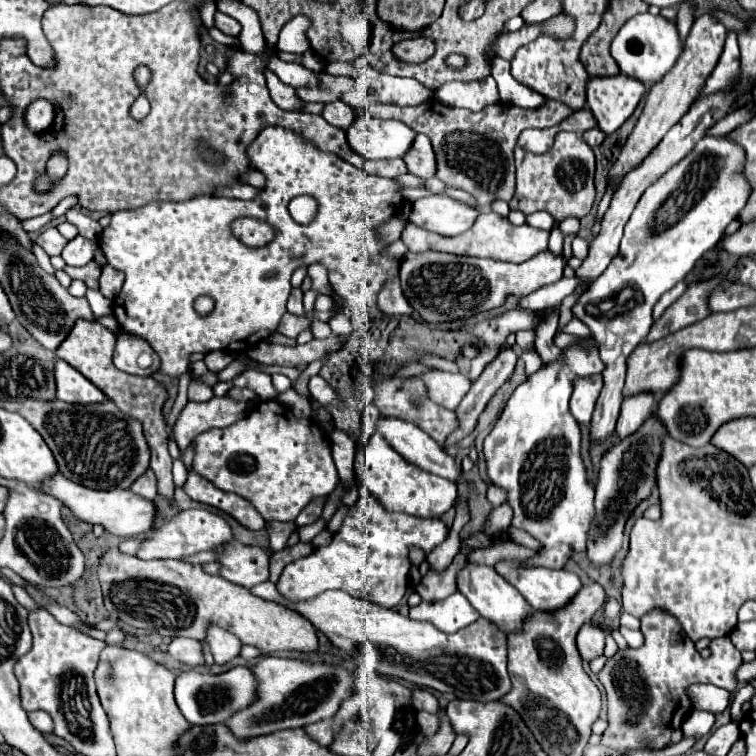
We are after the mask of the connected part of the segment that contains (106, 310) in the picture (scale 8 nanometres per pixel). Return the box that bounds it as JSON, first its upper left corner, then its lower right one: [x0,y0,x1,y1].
[86,289,112,319]

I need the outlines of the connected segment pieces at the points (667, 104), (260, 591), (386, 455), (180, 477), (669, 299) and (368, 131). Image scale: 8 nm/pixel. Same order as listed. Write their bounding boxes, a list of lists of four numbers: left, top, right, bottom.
[[608,13,726,191],[250,581,282,603],[356,435,458,519],[172,458,187,487],[654,281,684,319],[346,113,416,159]]

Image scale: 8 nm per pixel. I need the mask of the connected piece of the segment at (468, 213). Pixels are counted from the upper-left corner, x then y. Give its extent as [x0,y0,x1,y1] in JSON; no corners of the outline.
[408,195,480,237]

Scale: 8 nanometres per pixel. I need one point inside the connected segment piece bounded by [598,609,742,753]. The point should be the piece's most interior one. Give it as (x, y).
(646, 699)

